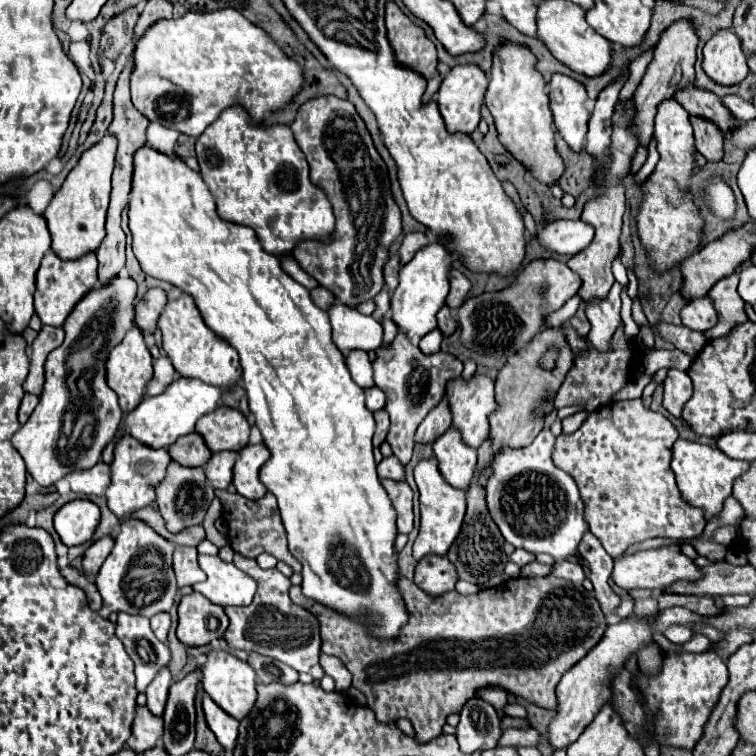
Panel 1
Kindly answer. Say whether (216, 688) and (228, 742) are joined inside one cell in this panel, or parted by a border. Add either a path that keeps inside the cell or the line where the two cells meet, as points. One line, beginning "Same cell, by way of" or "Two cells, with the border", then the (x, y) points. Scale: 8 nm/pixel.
Two cells, with the border (206, 693), (219, 708), (222, 708), (229, 716), (240, 721)

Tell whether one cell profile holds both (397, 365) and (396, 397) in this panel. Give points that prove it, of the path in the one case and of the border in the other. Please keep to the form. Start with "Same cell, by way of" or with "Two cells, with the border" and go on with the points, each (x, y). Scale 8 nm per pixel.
Same cell, by way of (399, 382)

